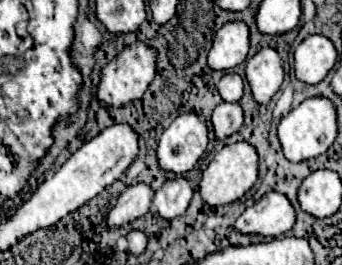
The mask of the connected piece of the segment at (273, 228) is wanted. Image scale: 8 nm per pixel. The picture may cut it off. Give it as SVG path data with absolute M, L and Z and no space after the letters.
M280 192L264 194L254 206L246 208L236 220L238 234L258 234L266 238L280 238L294 226L294 208Z

